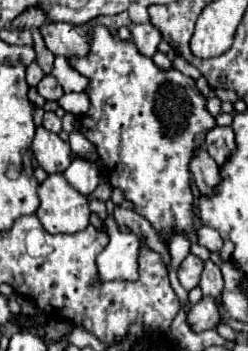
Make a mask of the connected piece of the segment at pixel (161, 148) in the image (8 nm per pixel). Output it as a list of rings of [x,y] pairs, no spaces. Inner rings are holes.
[[[92,25],[88,33],[90,51],[84,57],[68,57],[70,65],[88,79],[84,93],[90,99],[88,113],[80,115],[80,133],[96,147],[98,159],[104,165],[104,177],[114,189],[120,189],[124,199],[132,203],[132,209],[148,219],[156,229],[162,243],[170,243],[174,233],[194,235],[194,193],[190,161],[194,153],[204,147],[206,133],[216,127],[216,117],[208,113],[206,99],[198,91],[192,77],[182,75],[176,69],[160,69],[154,61],[142,55],[134,41],[122,41],[110,33],[104,25]]]

